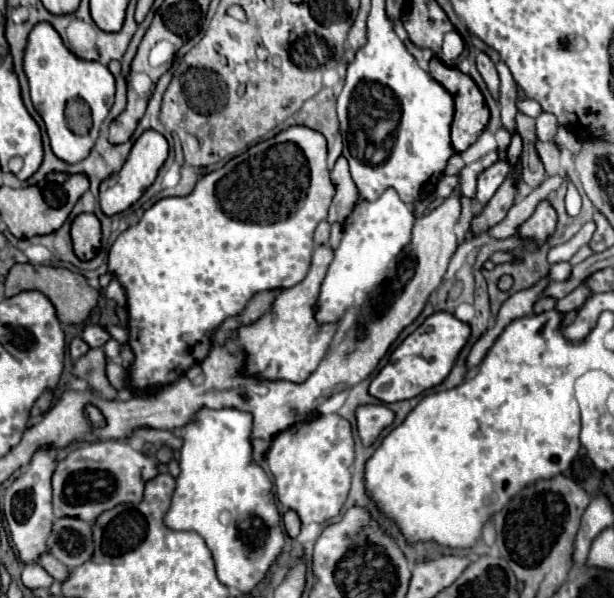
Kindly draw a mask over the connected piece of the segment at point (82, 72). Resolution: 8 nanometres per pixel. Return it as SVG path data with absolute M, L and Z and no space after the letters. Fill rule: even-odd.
M38 22L28 34L26 52L24 52L24 72L30 82L30 96L32 96L34 108L40 112L42 120L46 122L46 130L48 130L54 154L66 162L84 160L90 154L90 148L96 144L100 124L108 116L108 110L114 102L112 72L100 62L88 62L74 56L62 42L60 34L48 22ZM70 98L82 98L90 106L92 126L88 128L86 134L76 134L68 128L64 108Z

